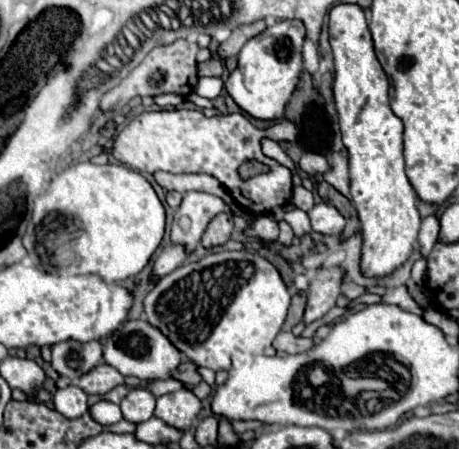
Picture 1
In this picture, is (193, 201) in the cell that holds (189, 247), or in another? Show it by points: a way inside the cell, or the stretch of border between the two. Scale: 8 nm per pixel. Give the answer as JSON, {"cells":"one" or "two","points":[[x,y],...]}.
{"cells":"one","points":[[193,239]]}

